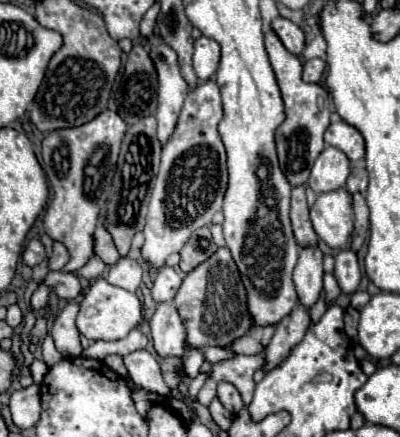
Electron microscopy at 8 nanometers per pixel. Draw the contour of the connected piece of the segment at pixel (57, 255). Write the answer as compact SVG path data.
M56 241L54 247L52 247L52 257L50 257L50 261L48 261L50 271L60 271L68 261L70 261L70 253L66 251L66 247L64 247L62 243Z

